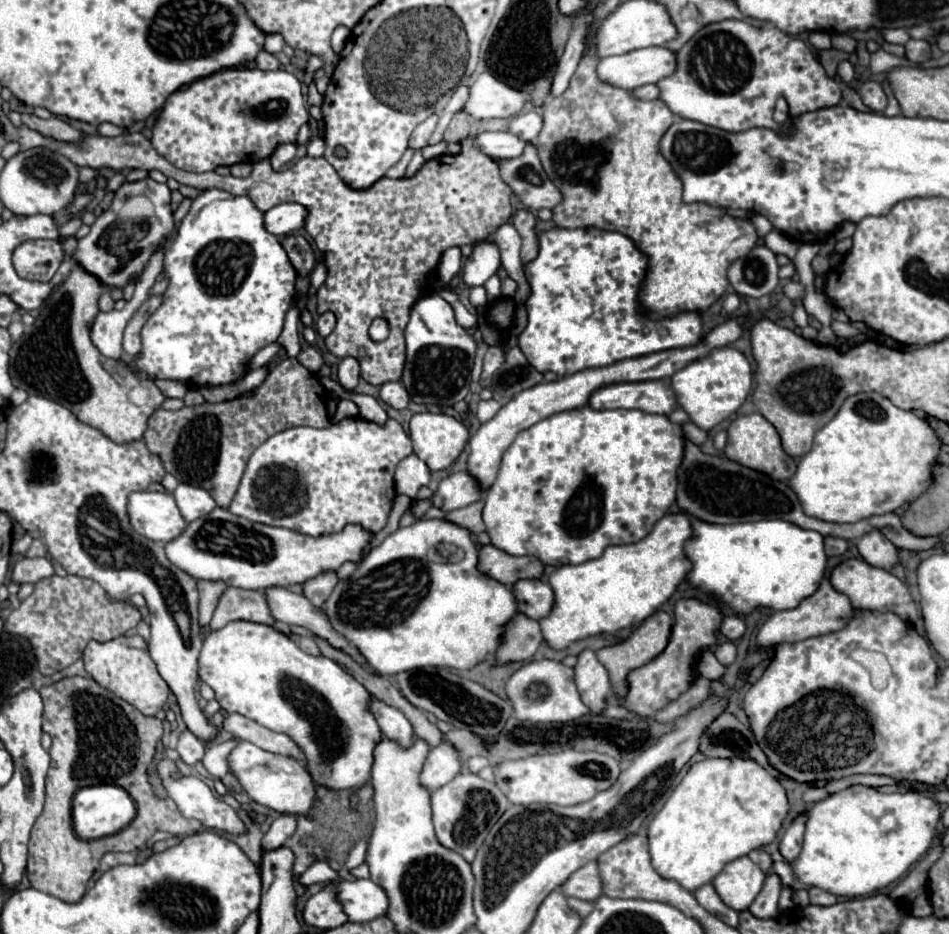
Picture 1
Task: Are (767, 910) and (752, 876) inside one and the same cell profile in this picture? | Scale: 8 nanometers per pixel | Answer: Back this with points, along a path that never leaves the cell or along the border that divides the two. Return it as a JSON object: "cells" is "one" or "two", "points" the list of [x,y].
{"cells":"two","points":[[748,910],[748,908],[753,904],[753,901],[757,898],[757,895],[761,892],[761,889],[763,888],[766,879],[766,874]]}

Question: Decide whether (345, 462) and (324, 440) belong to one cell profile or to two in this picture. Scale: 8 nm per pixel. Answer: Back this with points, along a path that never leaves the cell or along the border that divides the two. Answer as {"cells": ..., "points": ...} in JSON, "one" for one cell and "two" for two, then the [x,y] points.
{"cells":"one","points":[[336,442]]}

